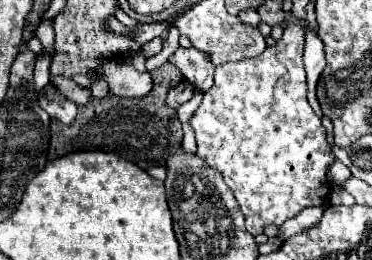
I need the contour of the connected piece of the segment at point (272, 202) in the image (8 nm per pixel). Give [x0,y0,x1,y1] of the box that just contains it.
[192,22,334,236]

